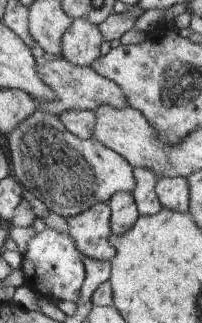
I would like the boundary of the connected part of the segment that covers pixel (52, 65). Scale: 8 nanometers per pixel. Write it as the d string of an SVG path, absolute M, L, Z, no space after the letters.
M51 60L51 62L40 62L39 70L37 70L39 78L47 84L54 93L54 99L51 104L37 104L38 110L45 110L55 115L60 115L65 110L95 110L101 105L109 105L113 108L122 109L127 107L127 98L123 94L123 90L119 88L119 84L115 84L113 80L97 74L90 65L75 66L68 60Z

